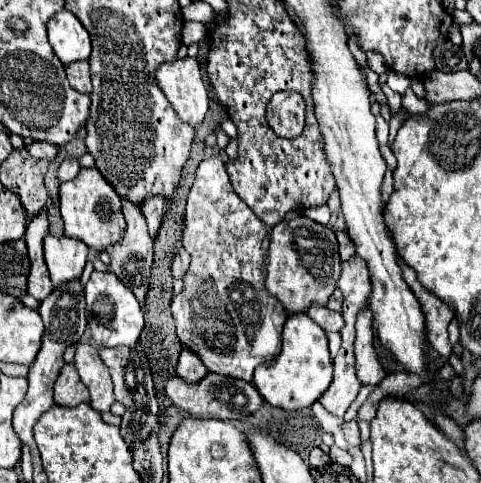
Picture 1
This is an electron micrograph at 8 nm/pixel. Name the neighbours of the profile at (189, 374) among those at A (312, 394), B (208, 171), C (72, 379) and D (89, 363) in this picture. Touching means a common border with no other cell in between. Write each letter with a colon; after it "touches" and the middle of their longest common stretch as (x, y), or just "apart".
A: apart
B: touches (197, 357)
C: apart
D: apart

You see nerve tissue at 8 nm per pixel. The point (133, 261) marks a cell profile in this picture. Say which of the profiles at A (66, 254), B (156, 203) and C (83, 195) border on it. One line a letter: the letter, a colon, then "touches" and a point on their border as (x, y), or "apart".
A: apart
B: touches (146, 225)
C: touches (124, 227)

